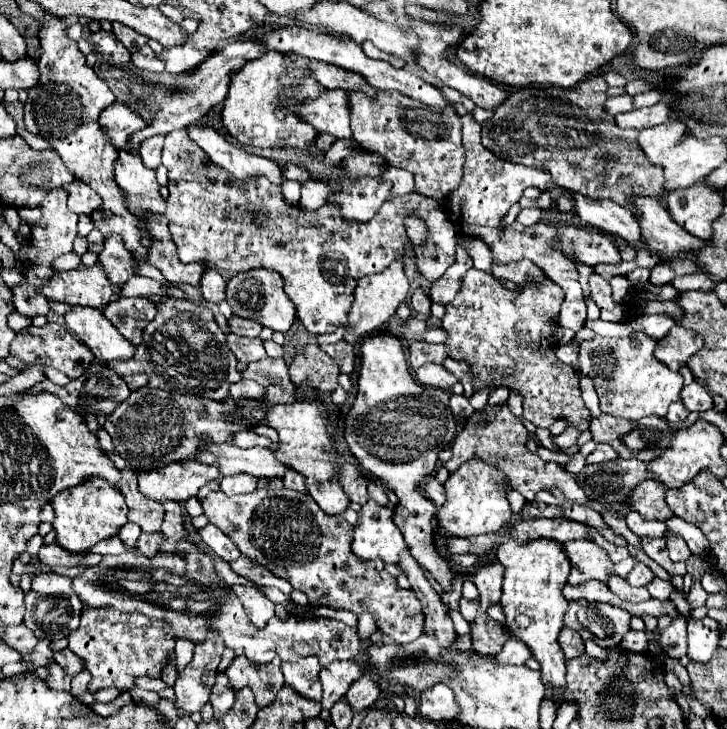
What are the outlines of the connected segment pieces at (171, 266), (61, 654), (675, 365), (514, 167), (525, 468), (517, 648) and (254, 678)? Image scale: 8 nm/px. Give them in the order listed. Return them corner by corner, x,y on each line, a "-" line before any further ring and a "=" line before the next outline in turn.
153,226
149,228
149,232
151,232
151,238
147,240
149,264
159,268
169,284
191,284
193,288
199,288
201,278
209,266
205,262
183,264
177,256
177,250
173,246
167,226
161,226
159,230
157,226
=
65,648
65,650
55,650
55,652
53,652
53,660
55,660
69,676
75,676
77,672
83,670
83,662
79,662
79,658
75,658
69,648
=
675,324
669,334
657,342
655,358
663,362
669,370
679,370
689,356
703,348
703,338
697,332
691,332
679,324
=
473,114
461,116
463,126
463,146
465,146
465,174
455,192
447,196
449,204
445,202
445,212
449,220
453,222
459,236
467,238
481,238
493,252
495,264
509,264
513,260
529,258
535,266
539,266
545,276
553,282
557,282
565,290
565,302
563,302
563,328
571,328
573,332
579,332
585,328
585,296
579,284
579,274
575,264
563,256
557,248
553,248
553,242
557,240
557,226
539,222
530,227
524,227
519,222
513,222
511,226
503,224
503,216
507,214
507,208
511,208
515,202
519,202
521,192
529,186
539,186
543,190
555,188
555,182
547,172
539,172
535,168
527,168
521,164
511,164
505,160
499,160
493,152
483,148
481,144
481,124
473,118
=
503,404
499,412
495,412
491,406
485,406
485,410
483,410
483,412
475,412
475,414
467,420
467,424
465,424
463,432
461,432
461,434
457,434
457,438
455,438
455,442
453,442
453,446
451,446
453,458
451,458
449,462
445,462
443,466
445,466
449,472
455,472
463,462
467,462
467,460
471,460
471,458
481,458
481,460
485,460
487,464
491,464
491,466
499,468
499,470
505,474
505,478
509,480
509,488
511,488
511,490
521,492
527,500
535,498
535,494
537,494
539,490
549,490
551,486
557,486
559,490
563,490
563,492
565,492
565,496
567,496
571,502
585,504
585,502
596,501
585,496
585,492
583,492
583,490
581,490
581,486
577,484
575,474
569,474
569,472
567,472
563,466
559,466
559,464
545,464
537,454
531,454
531,452
527,450
527,446
525,446
527,438
529,438
529,436
527,436
525,426
521,424
521,420
519,420
519,418
515,418
515,416
509,412
507,404
=
507,640
503,650
499,654
493,656
497,664
525,664
531,658
531,652
527,652
527,648
523,648
523,644
519,644
517,640
=
237,656
231,666
225,670
231,690
239,692
241,688
251,688
255,702
259,708
269,706
277,692
283,688
283,674
281,674
281,660
275,658
271,664
255,666
247,664
241,656

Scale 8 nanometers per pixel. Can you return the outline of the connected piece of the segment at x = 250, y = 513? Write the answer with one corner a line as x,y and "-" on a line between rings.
257,488
255,492
247,496
225,496
221,490
211,492
205,496
203,504
203,514
209,518
211,524
215,524
223,534
227,534
233,544
241,550
241,554
249,556
255,560
259,566
271,570
275,576
285,578
291,582
295,590
301,590
307,594
309,602
315,606
329,606
329,608
345,608
353,610
357,614
371,612
377,618
377,626
391,636
395,642
411,642
421,636
421,624
423,624
423,614
421,614
421,604
415,596
413,590
403,590
395,576
387,572
377,572
373,560
359,560
351,552
351,540
353,540
353,526
347,524
347,520
339,516
327,516
315,500
307,494
307,524
301,522
301,502
303,494
301,492
291,492
287,488
281,490
271,490
271,488

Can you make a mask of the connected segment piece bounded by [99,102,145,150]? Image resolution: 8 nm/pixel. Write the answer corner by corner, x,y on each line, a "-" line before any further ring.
115,102
101,112
99,124
101,124
103,132
107,134
107,138
111,140
111,144
115,144
115,148
129,150
127,136
131,136
131,132
143,128
145,120
139,114
135,114
129,106

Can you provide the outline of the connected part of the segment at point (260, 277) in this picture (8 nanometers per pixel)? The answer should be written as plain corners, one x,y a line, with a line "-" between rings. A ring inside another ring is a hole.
255,270
255,272
239,272
227,282
227,302
235,316
249,318
259,322
265,328
287,332
295,322
295,306
287,300
283,292
283,278
271,270

